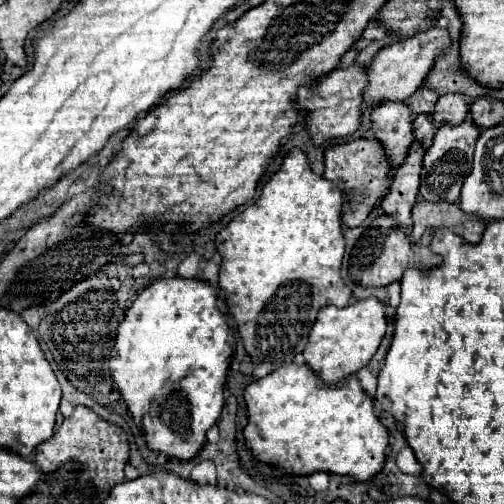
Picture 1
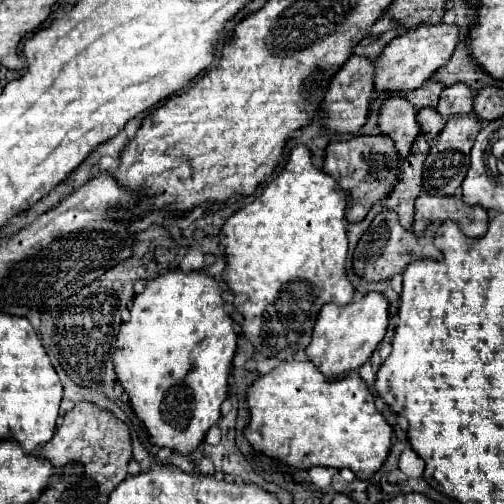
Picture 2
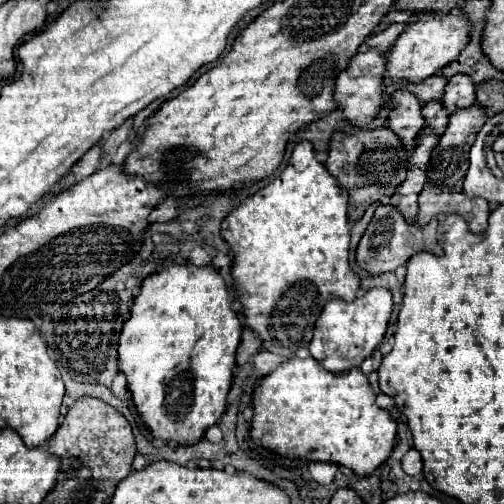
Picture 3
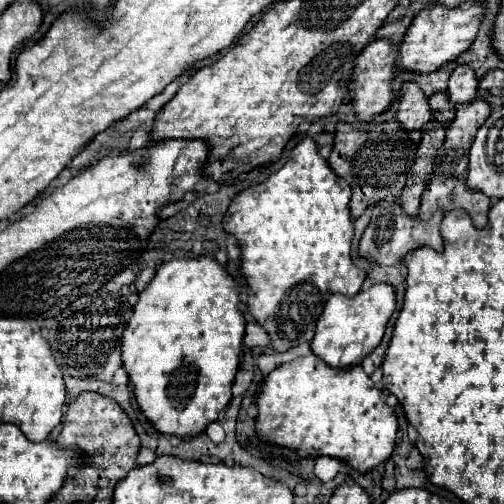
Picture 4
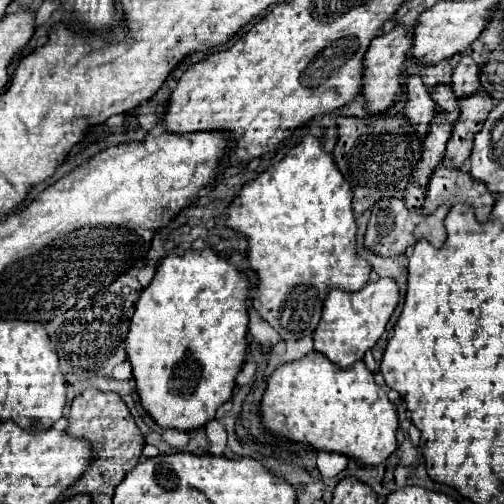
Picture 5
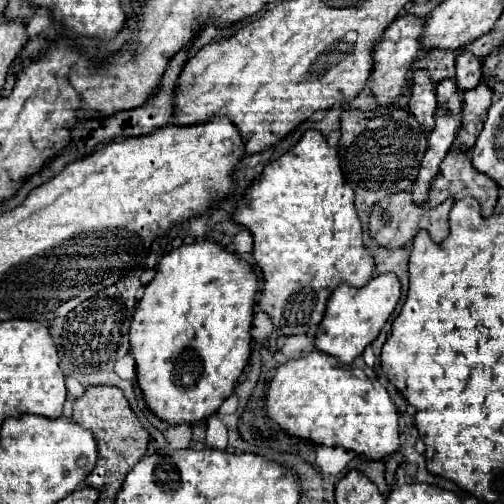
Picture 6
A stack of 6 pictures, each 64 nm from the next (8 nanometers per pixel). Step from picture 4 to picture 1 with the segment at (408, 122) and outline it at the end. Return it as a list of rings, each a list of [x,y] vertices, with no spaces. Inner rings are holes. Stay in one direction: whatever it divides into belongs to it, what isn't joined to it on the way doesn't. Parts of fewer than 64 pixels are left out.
[[[384,102],[372,110],[372,132],[374,138],[384,144],[384,154],[392,166],[398,166],[414,142],[412,114],[402,102]]]

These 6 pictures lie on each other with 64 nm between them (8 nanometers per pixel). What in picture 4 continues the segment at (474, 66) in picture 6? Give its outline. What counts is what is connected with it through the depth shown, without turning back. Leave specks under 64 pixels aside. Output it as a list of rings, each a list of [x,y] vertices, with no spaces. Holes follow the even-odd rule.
[[[466,64],[456,66],[456,70],[452,72],[450,80],[448,80],[448,100],[450,104],[468,104],[472,100],[476,100],[476,90],[478,90],[478,80],[472,68],[468,68]]]

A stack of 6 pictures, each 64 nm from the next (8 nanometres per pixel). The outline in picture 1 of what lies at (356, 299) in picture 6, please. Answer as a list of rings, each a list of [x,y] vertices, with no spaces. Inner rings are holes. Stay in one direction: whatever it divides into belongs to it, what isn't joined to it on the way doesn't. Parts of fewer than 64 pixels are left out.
[[[376,298],[358,300],[356,304],[346,308],[324,306],[318,312],[318,318],[310,330],[308,344],[302,354],[306,358],[306,364],[312,368],[312,372],[316,372],[316,376],[320,376],[320,380],[324,380],[326,384],[336,384],[342,378],[356,374],[372,360],[384,334],[384,304],[380,304]]]

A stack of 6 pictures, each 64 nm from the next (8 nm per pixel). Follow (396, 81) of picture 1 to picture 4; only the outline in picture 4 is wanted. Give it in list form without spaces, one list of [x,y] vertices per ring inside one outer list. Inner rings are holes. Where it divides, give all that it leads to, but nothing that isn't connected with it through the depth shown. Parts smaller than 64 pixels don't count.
[[[468,4],[468,6],[452,8],[452,10],[448,10],[446,6],[424,8],[414,18],[404,40],[400,42],[400,64],[396,64],[398,70],[430,74],[430,72],[442,68],[446,62],[456,60],[476,38],[482,14],[484,14],[482,4]]]

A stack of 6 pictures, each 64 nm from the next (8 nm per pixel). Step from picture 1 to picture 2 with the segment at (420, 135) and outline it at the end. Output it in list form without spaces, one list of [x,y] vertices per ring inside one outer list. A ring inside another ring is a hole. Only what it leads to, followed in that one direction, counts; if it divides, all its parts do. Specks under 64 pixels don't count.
[[[422,108],[418,112],[418,124],[420,124],[420,132],[432,144],[436,140],[436,136],[440,134],[440,130],[444,128],[444,118],[438,116],[434,108]]]

